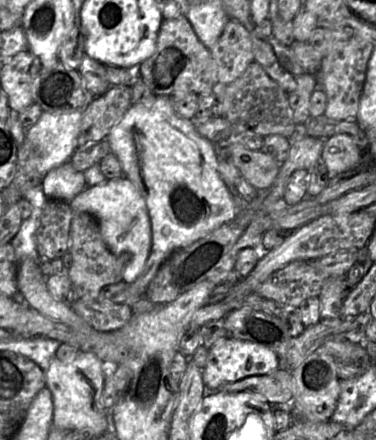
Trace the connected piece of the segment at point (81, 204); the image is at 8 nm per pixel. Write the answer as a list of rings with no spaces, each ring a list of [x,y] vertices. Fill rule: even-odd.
[[[125,176],[106,179],[104,183],[83,189],[69,205],[73,212],[87,212],[97,219],[109,250],[122,259],[122,281],[133,284],[144,270],[152,245],[148,209],[136,185]]]

